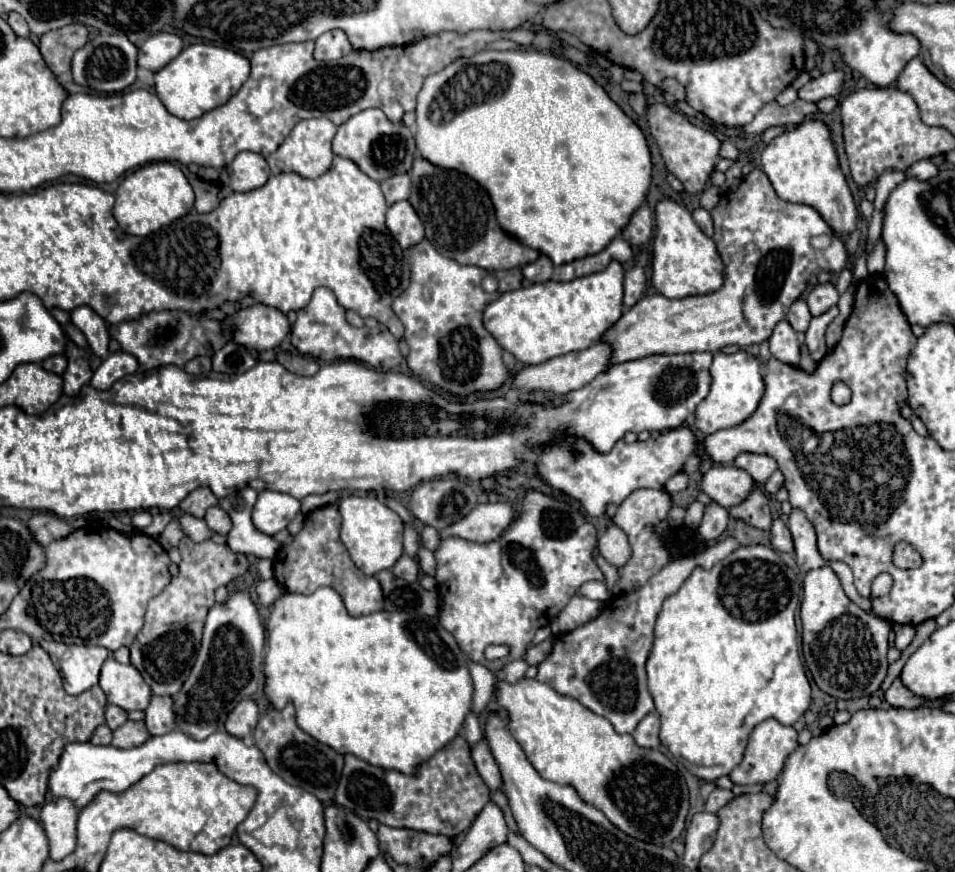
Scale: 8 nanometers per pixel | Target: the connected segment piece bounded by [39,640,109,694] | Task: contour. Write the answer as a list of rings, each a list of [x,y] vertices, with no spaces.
[[[39,642],[57,666],[65,690],[81,694],[99,682],[99,670],[109,658],[109,650],[101,646],[75,646],[75,644],[45,644]]]

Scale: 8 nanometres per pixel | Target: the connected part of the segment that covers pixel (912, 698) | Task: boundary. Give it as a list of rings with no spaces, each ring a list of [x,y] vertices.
[[[897,678],[891,688],[885,692],[885,702],[891,704],[893,708],[917,708],[923,704],[929,704],[927,698],[921,698],[917,694],[913,694],[903,682],[901,678]]]

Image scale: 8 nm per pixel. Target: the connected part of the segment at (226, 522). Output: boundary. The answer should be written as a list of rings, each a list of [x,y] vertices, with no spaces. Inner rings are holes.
[[[213,506],[213,508],[207,510],[205,522],[207,522],[207,526],[209,526],[213,532],[217,532],[217,534],[227,534],[229,528],[231,528],[229,514],[227,514],[223,508],[219,508],[219,506]]]

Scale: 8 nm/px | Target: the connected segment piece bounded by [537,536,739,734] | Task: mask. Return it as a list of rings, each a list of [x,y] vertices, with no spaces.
[[[727,536],[723,542],[707,548],[707,552],[697,558],[685,556],[669,562],[661,572],[651,576],[635,592],[615,596],[607,602],[601,616],[553,640],[549,656],[539,664],[537,680],[549,684],[559,694],[575,698],[591,712],[607,718],[619,734],[631,734],[635,726],[655,710],[653,698],[647,690],[645,660],[653,644],[653,626],[663,600],[681,588],[681,584],[685,582],[689,572],[697,568],[697,564],[711,568],[713,564],[717,564],[717,560],[723,560],[735,548],[739,548],[737,540],[733,536]]]

